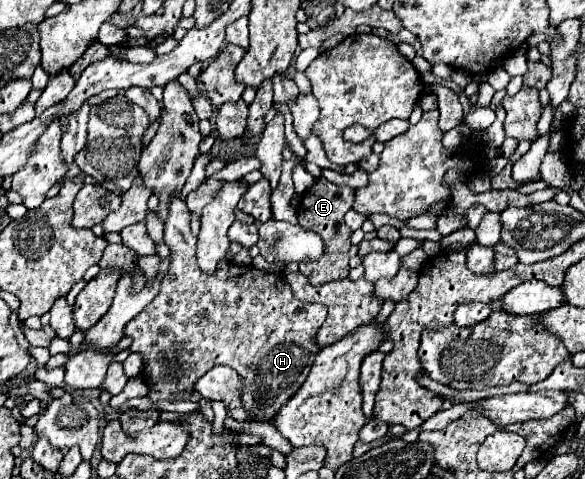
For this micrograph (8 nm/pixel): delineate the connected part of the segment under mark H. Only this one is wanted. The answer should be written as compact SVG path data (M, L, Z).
M173 198L169 206L169 216L165 220L165 244L171 248L169 270L161 280L159 294L147 304L141 314L137 314L127 326L125 334L133 338L131 352L139 352L145 360L143 378L149 386L151 400L171 400L173 396L193 392L193 384L215 364L225 364L237 370L245 378L243 386L243 406L249 416L263 422L265 416L273 416L297 386L305 382L315 354L321 350L315 342L319 326L327 318L327 308L321 304L307 304L293 296L285 276L263 272L253 266L235 266L231 262L221 262L213 276L205 276L197 268L195 260L195 236L189 230L189 210L185 202Z

